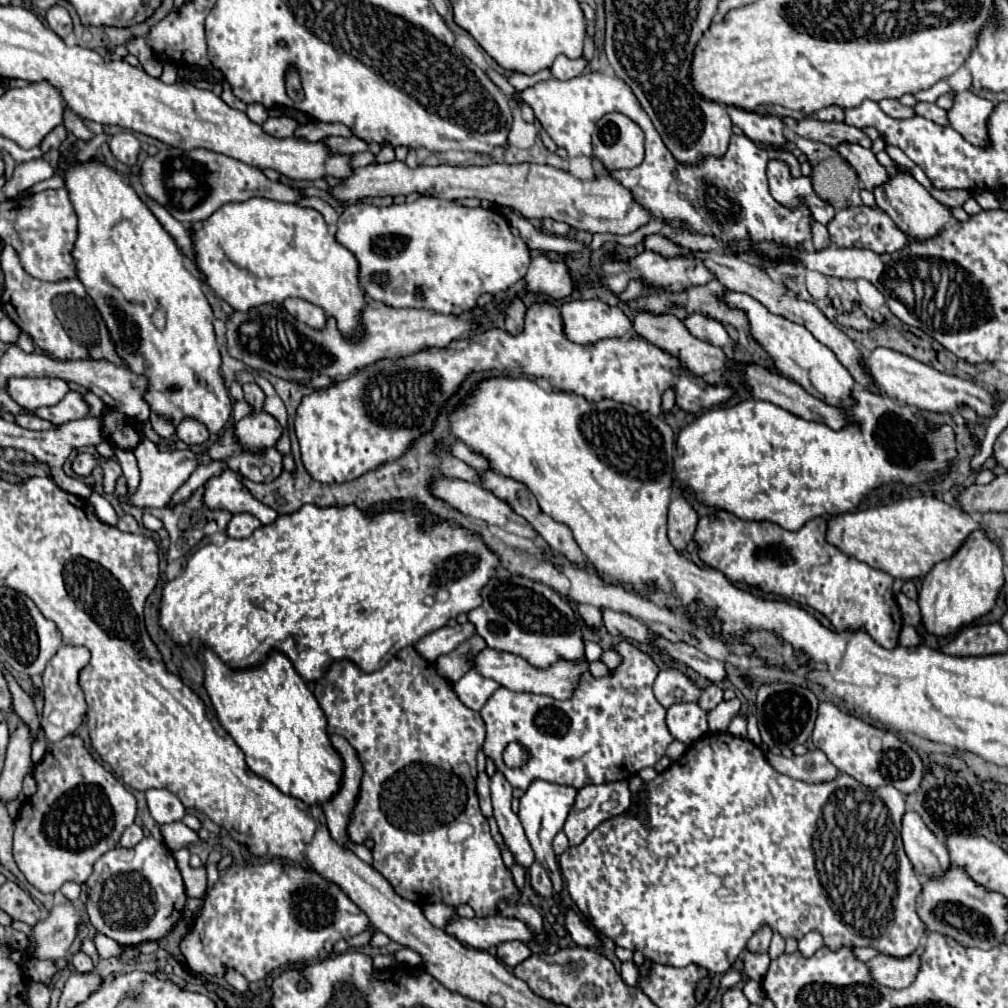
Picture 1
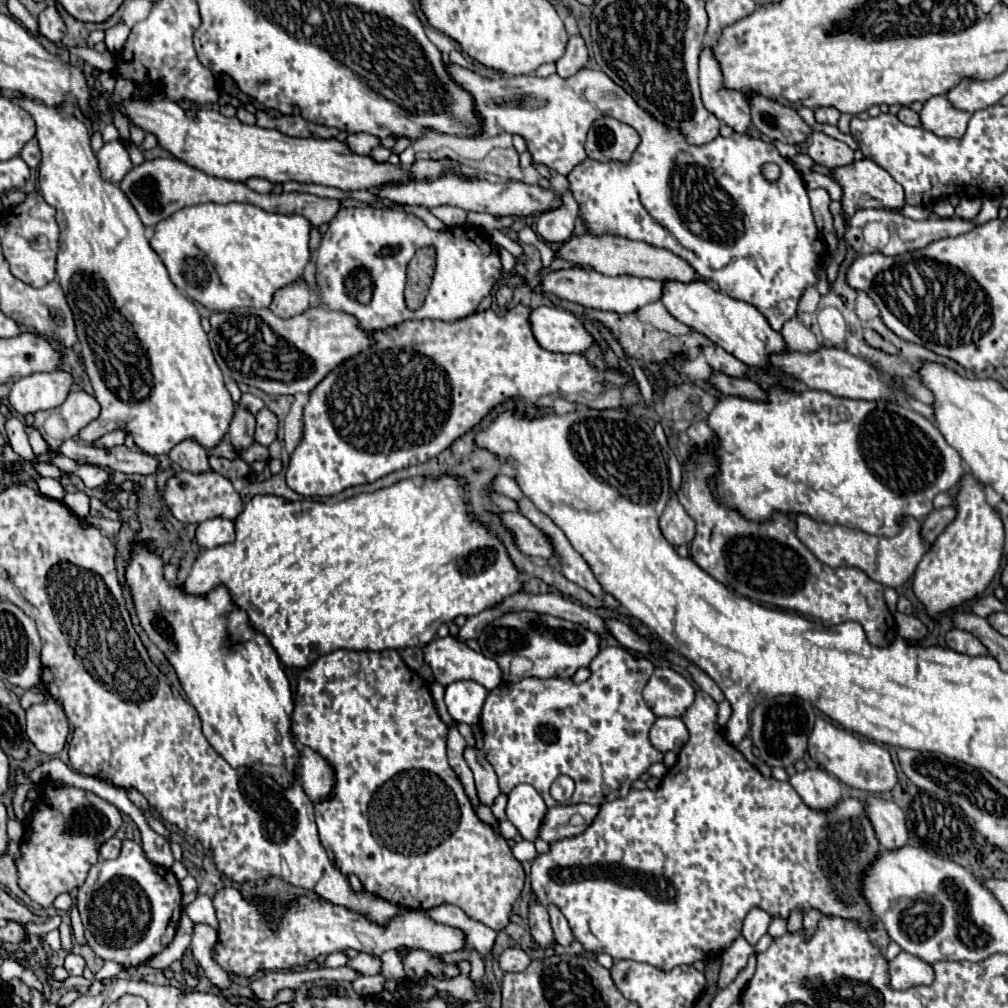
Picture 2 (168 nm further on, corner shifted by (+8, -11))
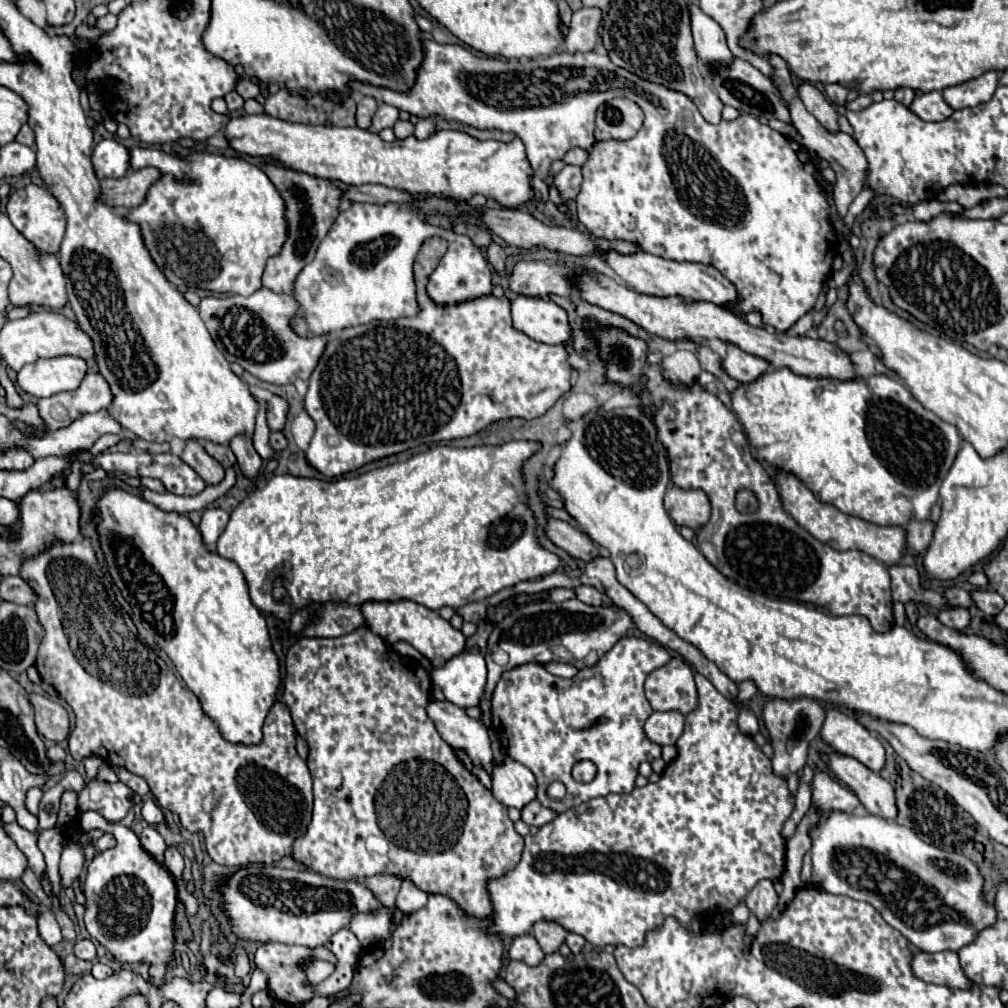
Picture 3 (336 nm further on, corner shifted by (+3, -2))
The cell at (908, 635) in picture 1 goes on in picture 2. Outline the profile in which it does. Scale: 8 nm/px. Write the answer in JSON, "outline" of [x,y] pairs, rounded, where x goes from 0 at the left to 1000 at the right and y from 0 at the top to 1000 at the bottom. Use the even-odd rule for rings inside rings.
{"outline":[[[946,623],[946,625],[942,625],[938,629],[938,639],[946,647],[960,649],[960,651],[976,651],[976,649],[980,649],[980,643],[976,643],[976,639],[972,639],[972,635],[968,635],[968,631],[964,631],[962,627],[950,625],[950,623]]]}

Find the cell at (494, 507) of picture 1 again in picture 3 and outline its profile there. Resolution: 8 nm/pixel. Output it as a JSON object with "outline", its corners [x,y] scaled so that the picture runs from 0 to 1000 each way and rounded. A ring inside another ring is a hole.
{"outline":[[[545,515],[543,519],[543,533],[555,541],[557,545],[561,545],[564,551],[576,555],[576,557],[588,557],[590,553],[596,551],[596,545],[590,541],[588,537],[570,521],[563,519],[563,517],[555,517],[555,515]]]}

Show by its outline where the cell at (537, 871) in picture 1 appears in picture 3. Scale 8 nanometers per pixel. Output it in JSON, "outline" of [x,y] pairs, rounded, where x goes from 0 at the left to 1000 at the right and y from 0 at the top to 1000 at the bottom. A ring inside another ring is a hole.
{"outline":[[[535,914],[535,916],[529,920],[529,928],[531,928],[535,939],[539,941],[539,945],[545,947],[545,945],[555,943],[555,939],[561,936],[563,924],[561,924],[557,918],[553,918],[553,916]]]}

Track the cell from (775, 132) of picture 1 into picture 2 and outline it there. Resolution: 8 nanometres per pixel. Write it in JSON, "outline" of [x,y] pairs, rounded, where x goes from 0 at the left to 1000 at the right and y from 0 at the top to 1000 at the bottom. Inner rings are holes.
{"outline":[[[698,48],[694,54],[694,89],[700,109],[704,109],[714,121],[728,131],[742,131],[746,127],[742,99],[734,91],[716,85],[714,65],[704,48]]]}

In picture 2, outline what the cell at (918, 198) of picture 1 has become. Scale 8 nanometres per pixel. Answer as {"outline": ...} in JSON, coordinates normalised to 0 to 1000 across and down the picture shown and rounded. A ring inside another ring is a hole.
{"outline":[[[849,159],[843,165],[835,165],[835,167],[825,169],[825,175],[837,187],[837,196],[834,198],[834,203],[837,206],[839,216],[845,214],[849,208],[877,206],[877,208],[891,208],[893,210],[899,204],[897,187],[893,187],[893,183],[889,183],[889,179],[885,179],[885,175],[881,175],[881,171],[877,171],[877,167],[873,167],[865,159]]]}

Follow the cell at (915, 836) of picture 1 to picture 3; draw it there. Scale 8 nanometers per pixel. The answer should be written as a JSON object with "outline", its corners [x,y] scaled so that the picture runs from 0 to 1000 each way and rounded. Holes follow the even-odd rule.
{"outline":[[[813,747],[820,763],[840,779],[856,797],[856,801],[872,811],[888,813],[890,799],[888,799],[888,785],[882,775],[878,775],[872,767],[862,765],[854,755],[836,747]]]}

